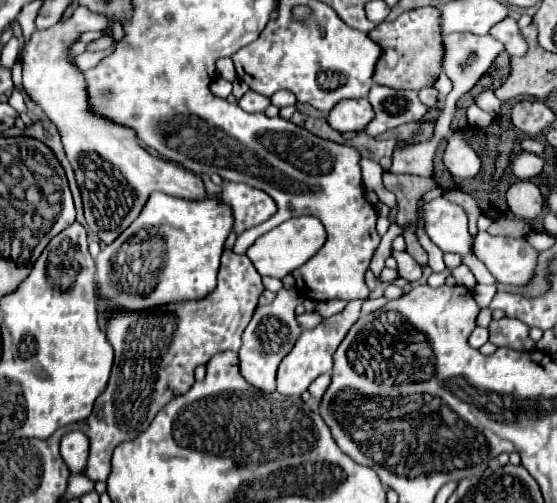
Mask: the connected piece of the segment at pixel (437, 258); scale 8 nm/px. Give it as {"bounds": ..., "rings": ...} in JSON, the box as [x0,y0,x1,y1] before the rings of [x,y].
{"bounds":[417,201,445,273],"rings":[[[419,201],[419,231],[417,231],[417,235],[419,235],[421,245],[423,245],[423,247],[425,247],[425,251],[429,253],[429,267],[433,269],[433,273],[441,273],[441,271],[445,269],[445,263],[443,263],[443,251],[441,251],[437,245],[433,245],[433,243],[429,241],[429,237],[425,235],[425,231],[423,231],[421,205],[423,205],[423,201]]]}

